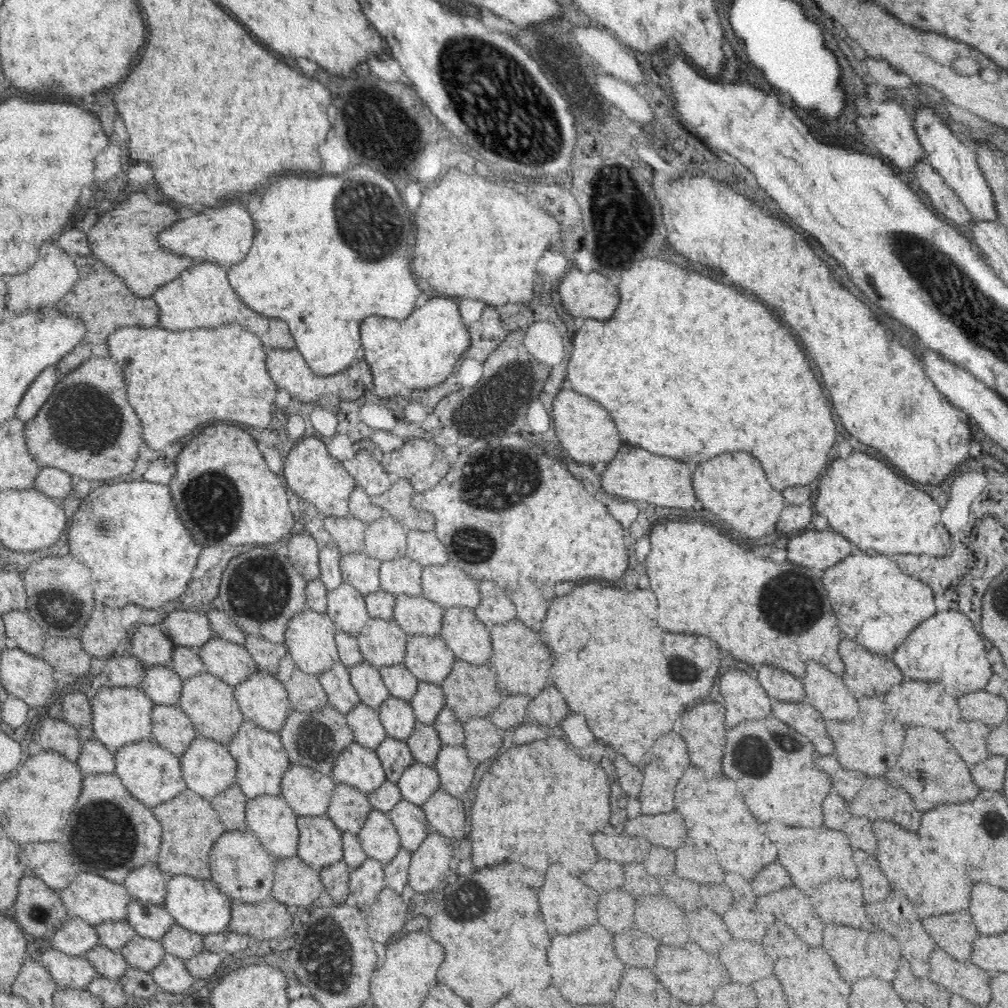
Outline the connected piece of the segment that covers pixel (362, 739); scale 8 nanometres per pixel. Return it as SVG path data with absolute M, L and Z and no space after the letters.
M362 702L356 704L346 714L348 727L352 729L355 741L362 746L376 751L376 748L387 738L386 729L378 718L377 709Z

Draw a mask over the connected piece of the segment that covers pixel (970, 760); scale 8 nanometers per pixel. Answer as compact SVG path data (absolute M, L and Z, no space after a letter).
M962 719L955 728L945 732L946 739L958 751L964 762L972 766L990 755L986 747L990 728L979 721Z

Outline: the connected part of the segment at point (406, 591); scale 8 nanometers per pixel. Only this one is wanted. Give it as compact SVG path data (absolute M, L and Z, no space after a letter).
M400 558L396 562L384 562L380 564L380 589L398 595L421 595L423 566L406 558Z

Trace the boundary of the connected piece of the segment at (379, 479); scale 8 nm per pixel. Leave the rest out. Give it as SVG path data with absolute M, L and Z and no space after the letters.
M358 448L351 463L345 464L345 469L356 480L357 487L364 489L369 496L381 495L392 486L386 470L365 449Z

